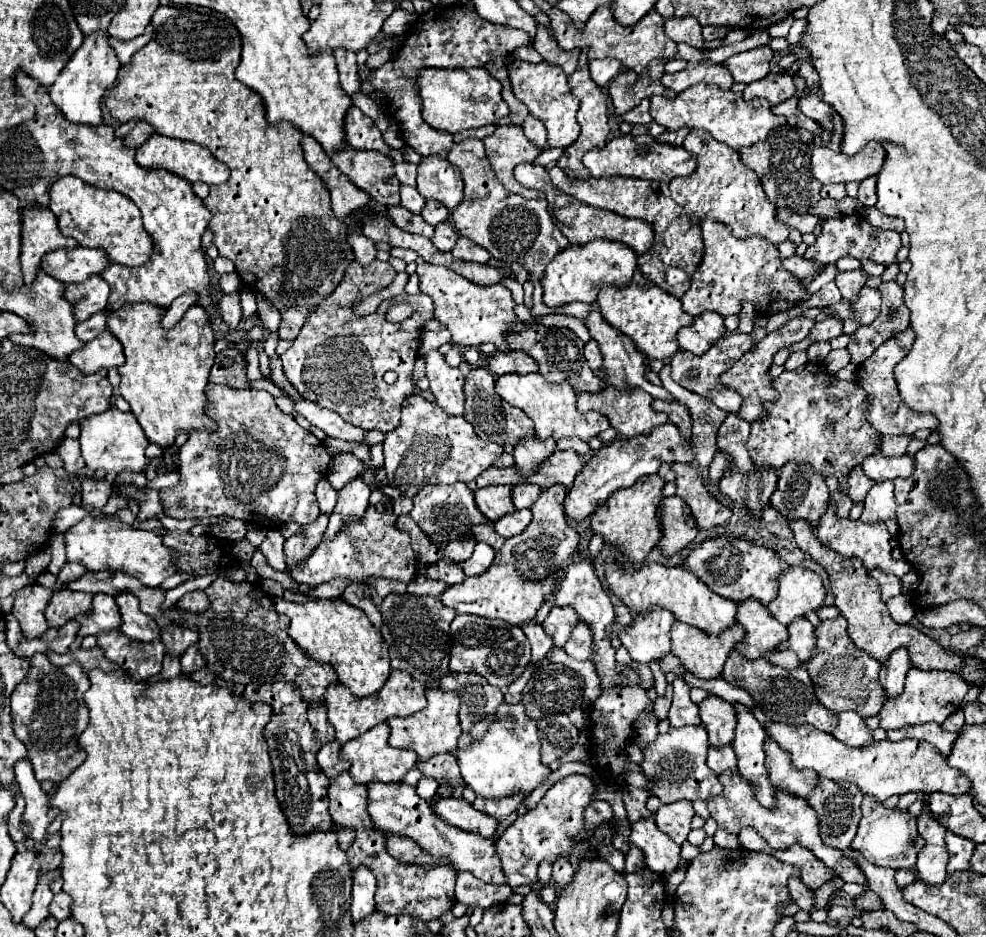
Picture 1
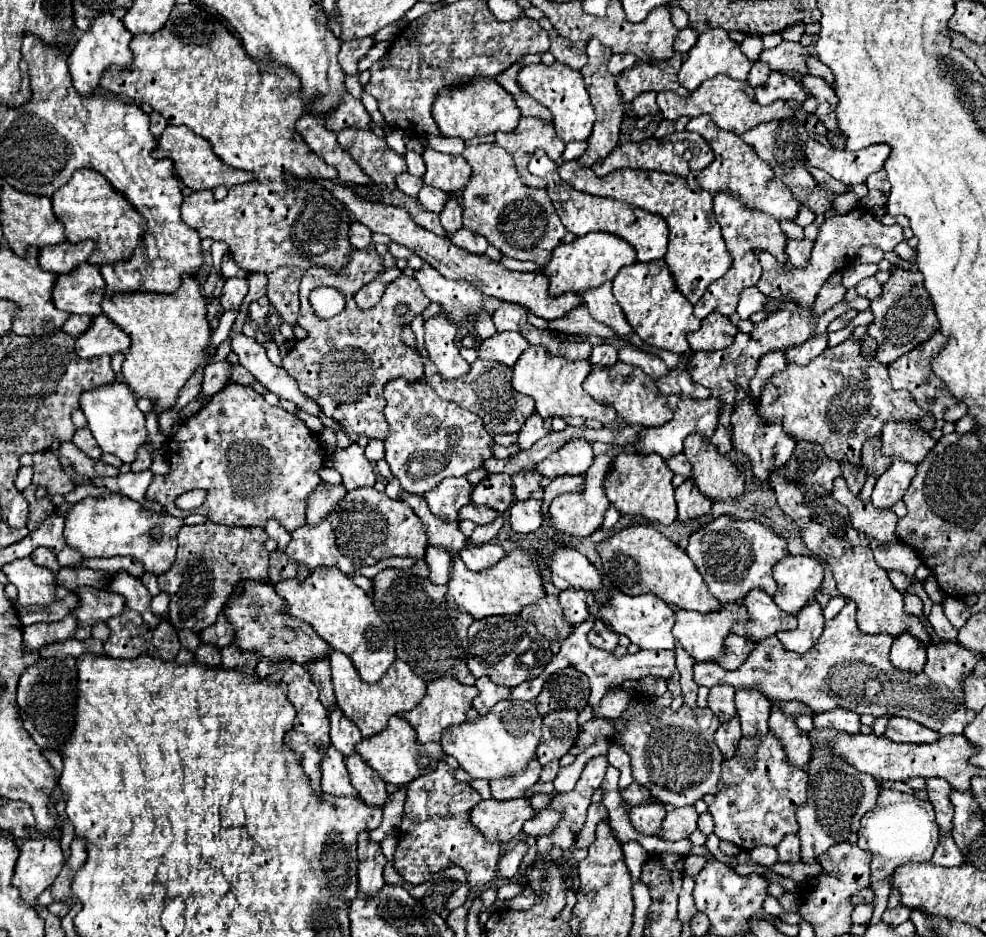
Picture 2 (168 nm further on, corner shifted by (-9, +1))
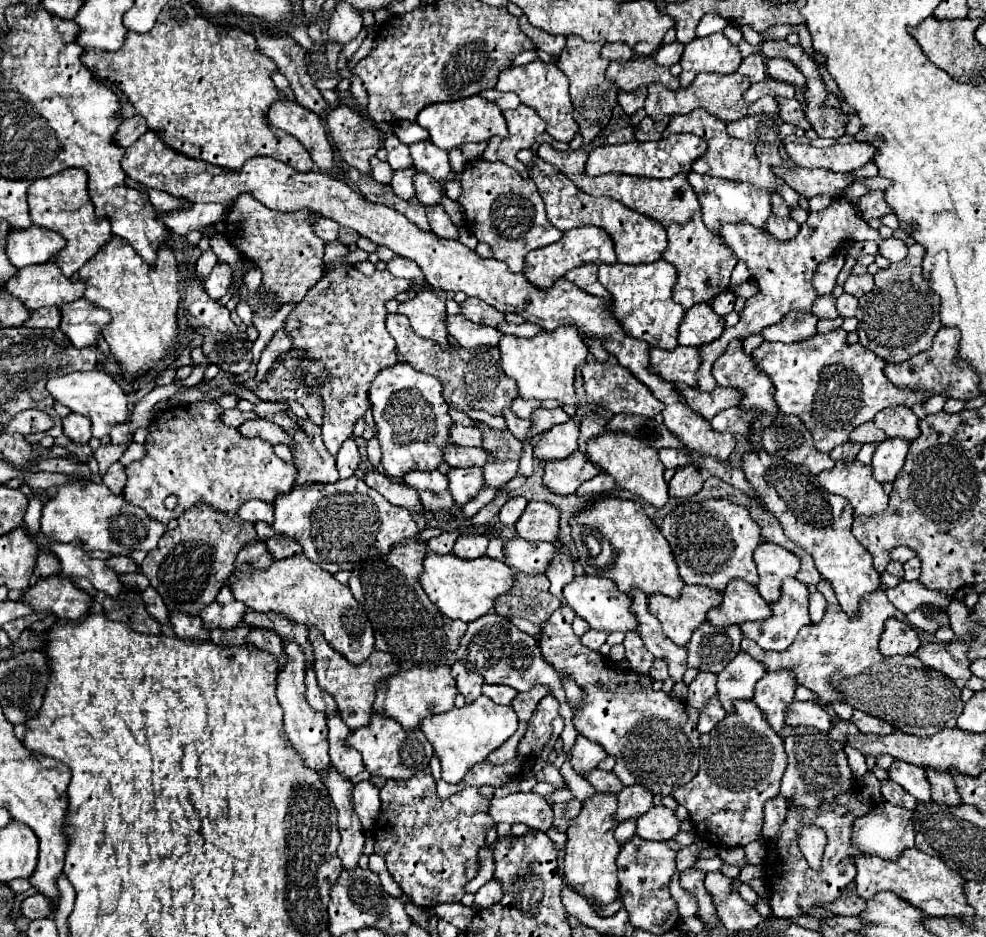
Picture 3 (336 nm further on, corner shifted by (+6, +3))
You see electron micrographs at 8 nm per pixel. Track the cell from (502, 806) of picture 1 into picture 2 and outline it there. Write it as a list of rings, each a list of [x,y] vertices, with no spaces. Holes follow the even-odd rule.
[[[532,762],[524,774],[518,774],[516,778],[500,778],[500,782],[490,782],[492,798],[494,800],[516,800],[516,798],[526,798],[526,792],[530,786],[534,786],[540,778],[540,762]]]

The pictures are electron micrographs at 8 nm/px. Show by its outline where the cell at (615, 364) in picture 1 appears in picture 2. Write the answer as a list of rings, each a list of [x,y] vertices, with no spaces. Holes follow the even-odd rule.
[[[606,282],[604,286],[600,286],[596,290],[588,290],[588,294],[582,294],[582,300],[584,300],[586,308],[590,310],[590,316],[594,320],[602,322],[604,326],[608,326],[616,336],[626,338],[634,332],[612,294],[610,282]]]

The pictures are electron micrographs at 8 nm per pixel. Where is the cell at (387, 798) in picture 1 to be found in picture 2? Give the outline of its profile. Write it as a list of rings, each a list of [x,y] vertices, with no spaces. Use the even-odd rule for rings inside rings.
[[[352,754],[352,758],[346,758],[346,766],[352,778],[352,786],[358,790],[360,798],[364,798],[368,806],[384,808],[384,804],[388,802],[386,782],[378,778],[376,772],[368,770],[368,764],[358,754]]]

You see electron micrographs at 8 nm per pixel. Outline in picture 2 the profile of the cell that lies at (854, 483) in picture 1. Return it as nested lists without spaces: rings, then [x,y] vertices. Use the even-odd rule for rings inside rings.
[[[876,438],[876,442],[868,442],[868,446],[864,446],[862,468],[866,470],[866,476],[880,478],[888,470],[890,464],[892,462],[888,462],[888,458],[884,458],[880,452],[880,438]]]

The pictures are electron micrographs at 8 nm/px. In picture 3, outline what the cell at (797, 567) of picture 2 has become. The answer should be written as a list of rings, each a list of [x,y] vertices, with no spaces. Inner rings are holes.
[[[761,542],[753,554],[753,560],[759,570],[757,588],[765,602],[775,602],[781,596],[783,578],[799,572],[799,558],[773,542]]]

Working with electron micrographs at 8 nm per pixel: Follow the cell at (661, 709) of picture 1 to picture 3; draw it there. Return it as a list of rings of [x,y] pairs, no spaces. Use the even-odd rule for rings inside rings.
[[[655,658],[649,674],[655,678],[655,680],[667,680],[669,674],[667,674],[667,662],[661,660],[661,658]]]

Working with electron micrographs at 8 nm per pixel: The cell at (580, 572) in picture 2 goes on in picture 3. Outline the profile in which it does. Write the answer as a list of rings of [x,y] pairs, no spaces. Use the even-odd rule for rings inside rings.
[[[515,538],[505,544],[503,552],[505,564],[517,572],[545,572],[553,560],[555,546],[551,542],[527,542]]]

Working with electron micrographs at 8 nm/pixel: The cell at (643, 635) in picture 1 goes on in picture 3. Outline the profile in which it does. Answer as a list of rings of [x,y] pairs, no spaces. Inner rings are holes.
[[[575,576],[573,582],[565,584],[563,588],[563,598],[565,604],[579,616],[583,618],[593,630],[607,630],[607,632],[633,632],[637,628],[637,618],[631,614],[631,598],[623,592],[617,590],[613,580],[607,580],[603,576]]]

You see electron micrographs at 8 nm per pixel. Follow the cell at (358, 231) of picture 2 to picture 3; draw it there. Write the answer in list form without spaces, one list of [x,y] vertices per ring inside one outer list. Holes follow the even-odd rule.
[[[319,218],[317,224],[313,226],[313,232],[325,240],[325,242],[331,242],[337,238],[337,232],[339,232],[339,224],[335,224],[335,220],[325,220],[325,218]]]

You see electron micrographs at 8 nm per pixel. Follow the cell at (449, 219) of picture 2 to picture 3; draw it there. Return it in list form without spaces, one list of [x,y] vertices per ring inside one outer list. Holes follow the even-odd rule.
[[[415,170],[413,176],[413,186],[415,186],[415,196],[423,206],[433,206],[439,204],[441,200],[441,182],[433,180],[429,174]]]

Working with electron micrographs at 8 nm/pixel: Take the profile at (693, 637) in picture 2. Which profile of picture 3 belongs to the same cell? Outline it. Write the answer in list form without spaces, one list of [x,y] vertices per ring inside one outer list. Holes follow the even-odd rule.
[[[683,586],[679,598],[653,592],[647,596],[647,608],[663,624],[665,636],[677,646],[685,646],[691,640],[695,628],[707,620],[707,610],[721,604],[721,592],[707,586]]]

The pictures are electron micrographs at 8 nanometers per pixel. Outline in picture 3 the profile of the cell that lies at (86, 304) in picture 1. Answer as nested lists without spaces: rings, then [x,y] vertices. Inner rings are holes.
[[[53,262],[35,264],[17,270],[17,276],[5,282],[5,290],[27,310],[43,306],[61,306],[83,298],[85,282],[71,282]]]

